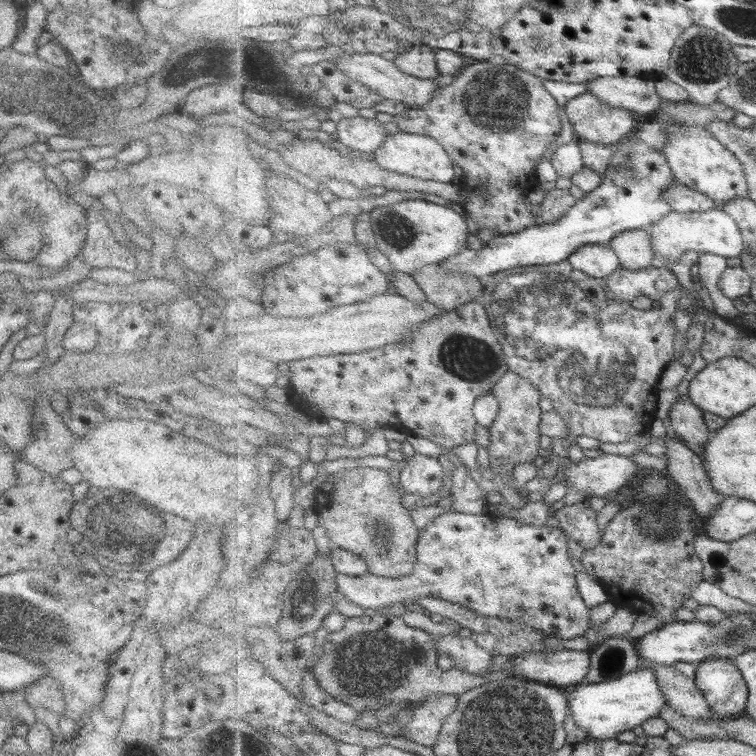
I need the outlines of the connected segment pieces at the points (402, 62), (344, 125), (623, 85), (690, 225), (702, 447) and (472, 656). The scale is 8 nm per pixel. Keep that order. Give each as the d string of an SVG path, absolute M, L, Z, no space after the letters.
M416 44L400 52L395 61L408 74L421 79L435 79L441 75L437 50L426 44Z
M360 115L347 117L334 128L337 132L337 138L352 152L361 152L372 157L390 137L390 132L384 128L384 123L376 117L364 118Z
M605 76L588 83L588 92L614 107L624 107L642 114L662 111L662 97L654 78Z
M722 208L707 212L680 213L674 211L664 220L654 224L648 229L654 240L656 256L666 258L666 268L672 270L674 264L680 262L680 258L692 250L704 254L708 252L726 258L741 258L745 252L745 236L738 222Z
M690 395L679 398L671 407L671 424L678 436L706 460L706 445L717 432L709 428L705 412L698 407Z
M448 634L437 639L439 657L454 658L458 669L478 676L490 671L496 655L478 646L472 638L460 638L458 635Z

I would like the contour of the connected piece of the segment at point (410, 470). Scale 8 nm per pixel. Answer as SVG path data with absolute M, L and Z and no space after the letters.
M415 453L406 459L402 469L401 484L412 495L434 496L444 488L445 468L438 458Z

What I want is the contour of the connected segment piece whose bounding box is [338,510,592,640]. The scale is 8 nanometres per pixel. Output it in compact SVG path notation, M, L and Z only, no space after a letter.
M450 510L421 530L418 540L418 564L414 574L402 578L387 578L366 572L360 576L339 573L339 590L352 602L365 609L385 611L396 602L416 602L421 596L432 596L461 604L486 617L498 617L511 622L520 622L541 630L548 637L573 639L588 635L592 618L591 608L586 606L580 586L578 570L572 564L568 535L562 527L534 526L524 524L510 516L492 516L484 514L466 514Z

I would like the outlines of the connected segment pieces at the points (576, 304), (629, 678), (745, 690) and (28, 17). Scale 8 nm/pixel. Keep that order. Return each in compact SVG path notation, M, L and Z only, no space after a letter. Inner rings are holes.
M568 260L558 264L549 264L533 267L534 272L526 272L526 266L518 266L512 270L498 272L498 274L488 274L482 276L480 282L484 284L484 293L480 301L484 304L490 320L493 321L494 331L497 332L498 338L501 340L505 348L506 360L509 362L512 371L532 380L534 384L541 389L543 396L550 398L554 402L555 409L562 414L562 418L566 420L570 426L570 437L553 440L553 452L560 456L560 459L550 460L544 466L544 476L546 478L554 478L560 472L560 464L564 462L564 458L570 456L570 446L577 444L580 436L591 436L602 443L623 444L633 442L634 438L650 438L649 442L656 440L652 434L652 424L658 418L658 396L660 396L660 382L662 382L662 374L666 372L666 368L676 360L676 314L678 314L677 300L685 297L691 298L690 294L685 294L687 290L681 286L676 291L671 291L663 301L663 307L660 309L652 309L651 311L638 310L632 304L614 303L609 300L606 288L600 286L600 279L592 278L586 272L574 268L573 264Z
M644 668L616 680L589 686L578 685L571 690L572 696L569 696L573 709L571 716L589 736L597 739L616 739L620 732L634 730L636 726L643 726L650 719L661 717L668 706L657 673Z
M734 659L706 660L697 670L696 680L721 719L746 715L750 688Z
M33 4L26 12L22 12L20 30L12 46L17 53L37 54L38 38L45 31L49 13L42 4Z

